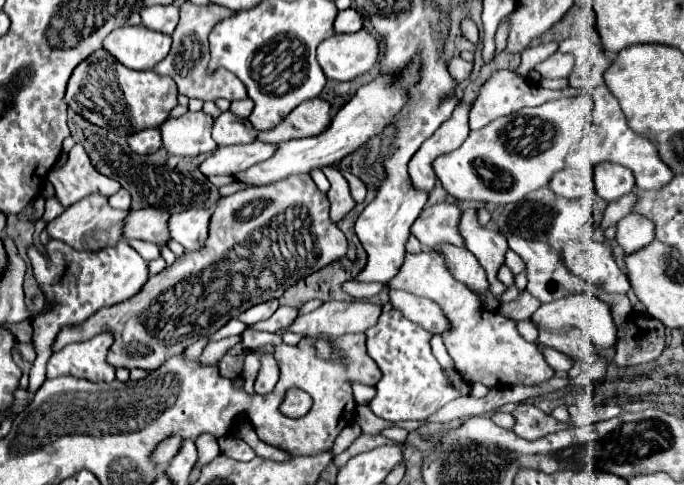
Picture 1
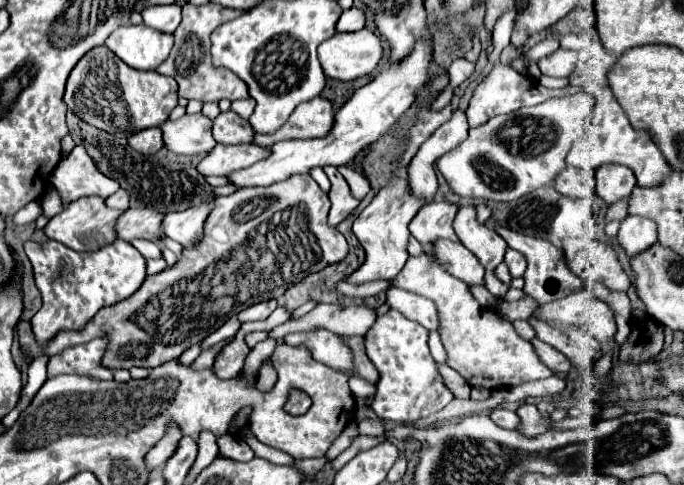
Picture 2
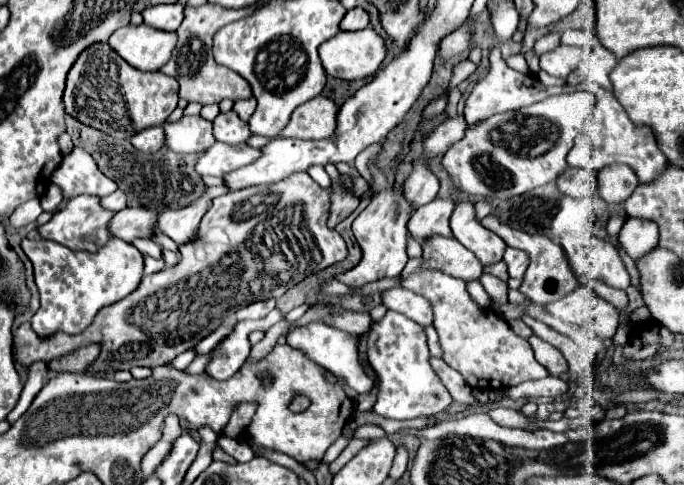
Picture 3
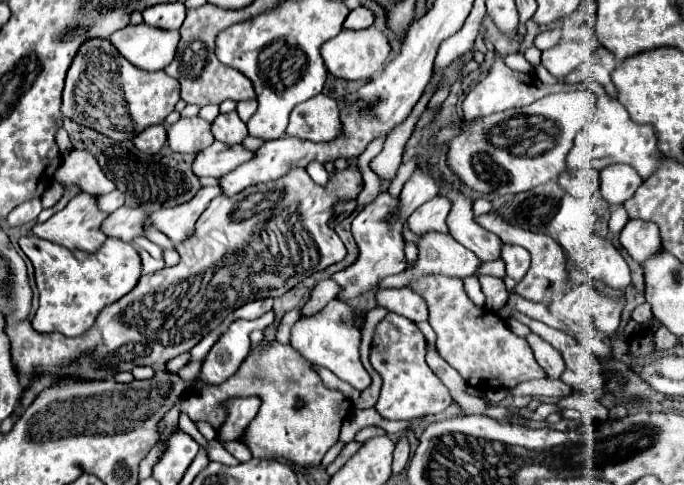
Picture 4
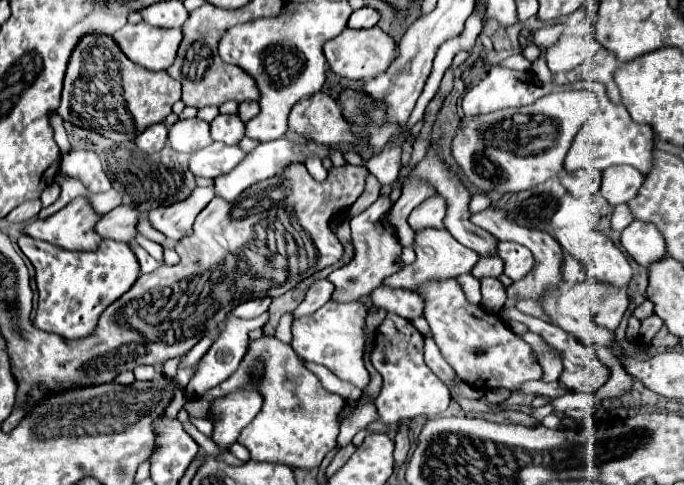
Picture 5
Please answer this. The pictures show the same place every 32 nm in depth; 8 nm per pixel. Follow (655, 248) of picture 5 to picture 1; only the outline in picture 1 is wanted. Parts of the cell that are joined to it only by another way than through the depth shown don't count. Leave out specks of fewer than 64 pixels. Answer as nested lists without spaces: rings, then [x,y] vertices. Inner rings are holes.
[[[628,214],[626,218],[618,222],[616,240],[624,248],[626,254],[642,250],[654,240],[654,224],[644,216]]]

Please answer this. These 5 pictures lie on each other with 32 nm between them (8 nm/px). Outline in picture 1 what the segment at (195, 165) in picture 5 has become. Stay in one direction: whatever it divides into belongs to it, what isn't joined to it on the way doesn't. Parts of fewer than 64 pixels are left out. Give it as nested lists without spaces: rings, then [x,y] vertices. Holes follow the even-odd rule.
[[[250,142],[250,144],[240,144],[240,146],[218,146],[202,164],[200,172],[204,176],[214,176],[214,174],[236,174],[242,172],[244,168],[250,168],[252,164],[258,164],[262,160],[268,160],[276,148],[272,144],[264,142]]]

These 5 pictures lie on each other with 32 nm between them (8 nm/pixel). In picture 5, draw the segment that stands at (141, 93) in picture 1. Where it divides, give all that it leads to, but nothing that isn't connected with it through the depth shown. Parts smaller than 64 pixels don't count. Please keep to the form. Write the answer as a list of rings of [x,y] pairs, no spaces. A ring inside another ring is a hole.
[[[88,32],[78,40],[68,60],[58,114],[62,120],[98,132],[104,138],[110,138],[114,142],[128,142],[144,132],[150,124],[162,122],[172,112],[172,104],[178,100],[180,82],[170,78],[166,70],[146,70],[126,58],[112,36]],[[128,110],[132,116],[128,116]]]

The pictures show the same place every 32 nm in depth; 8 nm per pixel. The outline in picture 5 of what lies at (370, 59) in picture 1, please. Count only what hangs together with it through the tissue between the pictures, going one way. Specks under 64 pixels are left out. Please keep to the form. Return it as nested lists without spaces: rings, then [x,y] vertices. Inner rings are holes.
[[[372,26],[368,30],[346,28],[342,34],[330,38],[324,44],[324,56],[334,74],[350,78],[350,80],[364,80],[364,78],[370,80],[388,70],[388,66],[398,56],[398,44],[394,42],[394,38],[390,34],[380,30],[378,26]]]

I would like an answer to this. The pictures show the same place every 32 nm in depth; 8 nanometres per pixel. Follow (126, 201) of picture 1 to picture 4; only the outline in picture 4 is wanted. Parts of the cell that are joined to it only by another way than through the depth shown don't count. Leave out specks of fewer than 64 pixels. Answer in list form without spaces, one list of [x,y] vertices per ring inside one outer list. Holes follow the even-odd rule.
[[[112,190],[108,194],[102,194],[102,196],[96,196],[96,206],[98,210],[102,212],[114,212],[116,208],[124,206],[124,194],[120,190]]]

